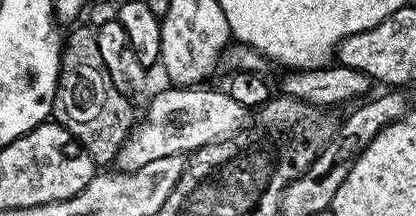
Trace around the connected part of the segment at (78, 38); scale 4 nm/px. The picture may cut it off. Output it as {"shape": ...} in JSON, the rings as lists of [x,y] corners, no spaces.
{"shape":[[[76,25],[67,32],[60,52],[60,72],[56,82],[56,96],[52,102],[55,122],[65,127],[80,142],[93,163],[115,164],[116,154],[127,141],[134,126],[132,103],[125,92],[118,89],[116,80],[108,72],[91,26]]]}

